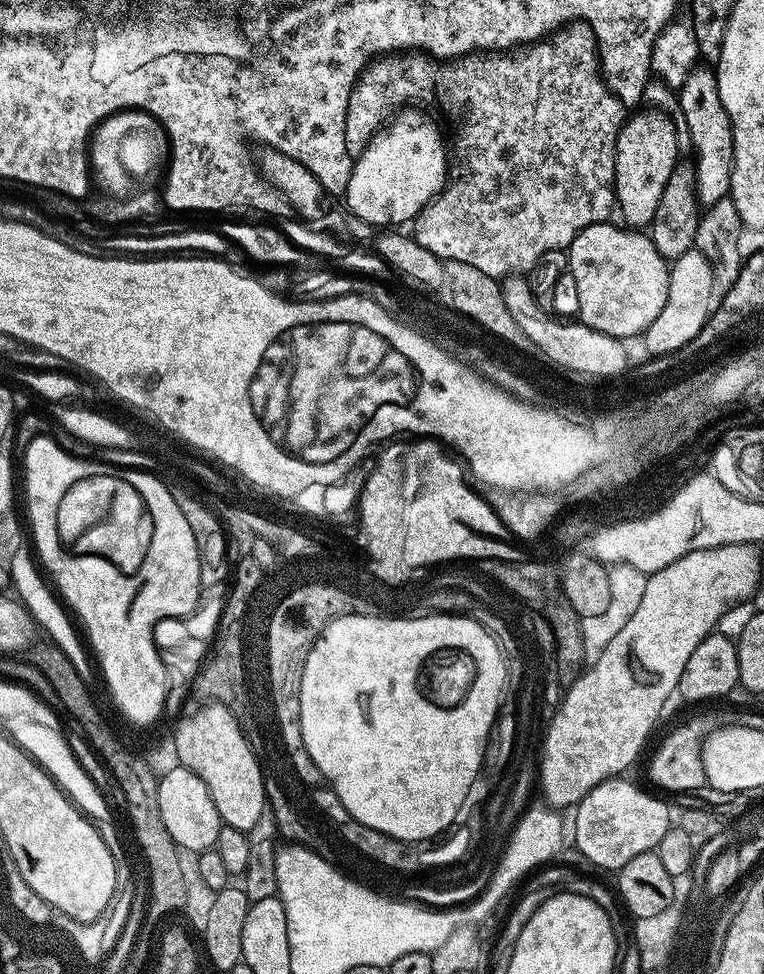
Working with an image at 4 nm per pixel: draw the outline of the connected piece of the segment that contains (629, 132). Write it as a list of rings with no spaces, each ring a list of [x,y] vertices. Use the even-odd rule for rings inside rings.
[[[641,111],[625,119],[616,143],[616,208],[619,219],[633,230],[644,230],[651,225],[662,190],[666,190],[666,182],[670,182],[670,174],[682,156],[671,118],[660,111]]]

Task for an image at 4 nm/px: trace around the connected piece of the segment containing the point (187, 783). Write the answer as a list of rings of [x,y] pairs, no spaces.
[[[173,766],[165,776],[161,775],[158,779],[158,811],[162,813],[162,823],[177,848],[191,854],[215,849],[222,821],[218,806],[214,806],[214,798],[210,798],[210,790],[206,790],[206,782],[202,782],[198,774],[189,768]]]

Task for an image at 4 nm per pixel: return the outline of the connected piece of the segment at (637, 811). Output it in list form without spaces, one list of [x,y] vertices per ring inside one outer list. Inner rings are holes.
[[[613,778],[604,780],[594,790],[590,790],[575,805],[576,812],[576,848],[596,868],[612,868],[618,870],[630,862],[630,858],[638,858],[638,854],[655,850],[669,830],[668,808],[656,796],[643,792],[636,784],[624,780],[628,778]]]

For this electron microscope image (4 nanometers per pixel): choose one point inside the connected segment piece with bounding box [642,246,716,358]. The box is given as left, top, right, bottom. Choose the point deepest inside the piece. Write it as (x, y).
(690, 299)

